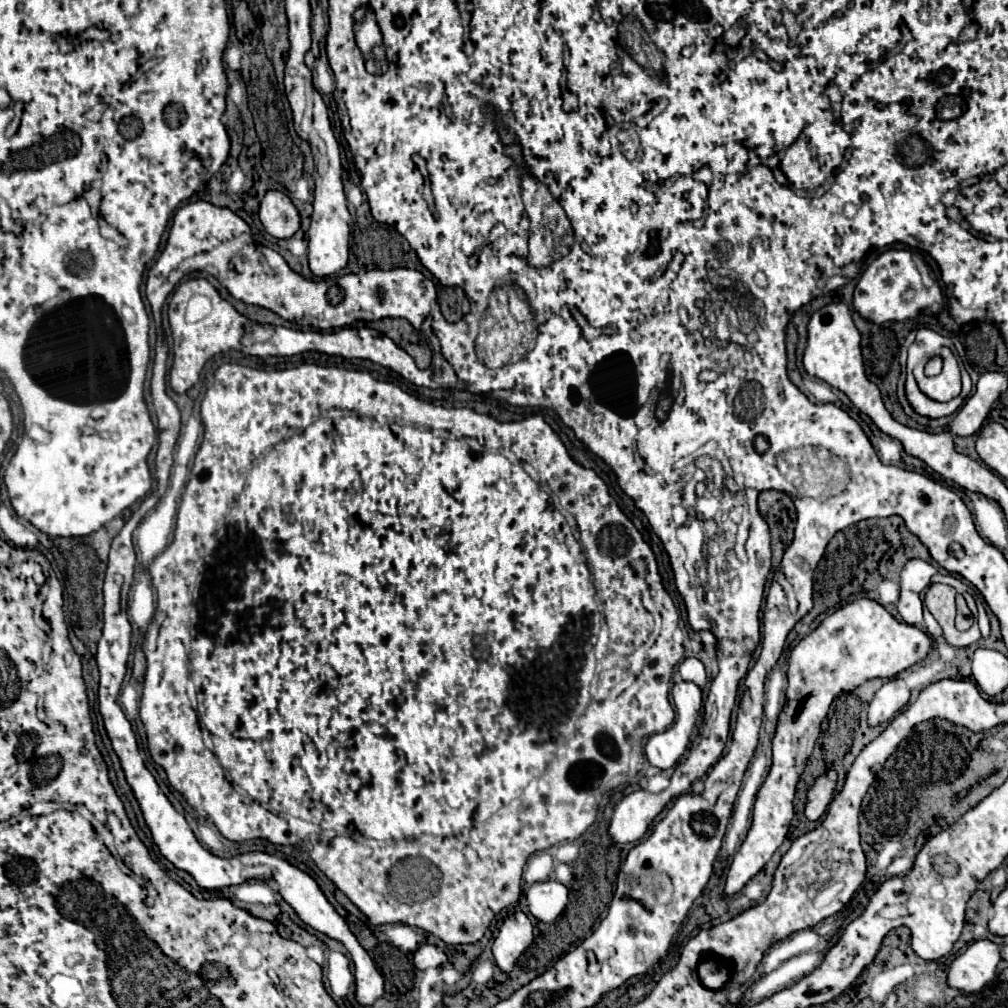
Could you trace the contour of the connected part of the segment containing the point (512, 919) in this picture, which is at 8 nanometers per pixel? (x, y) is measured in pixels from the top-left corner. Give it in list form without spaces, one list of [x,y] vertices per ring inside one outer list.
[[[516,912],[508,916],[492,944],[492,952],[496,958],[496,964],[510,972],[516,964],[516,960],[522,956],[522,952],[530,947],[534,939],[534,927],[530,920],[526,920],[524,912]]]

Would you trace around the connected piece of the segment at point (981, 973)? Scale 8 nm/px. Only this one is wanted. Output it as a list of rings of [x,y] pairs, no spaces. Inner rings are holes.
[[[976,940],[972,942],[962,956],[958,956],[948,972],[948,986],[958,988],[962,992],[978,992],[996,976],[996,964],[1000,962],[1000,946],[992,940]]]

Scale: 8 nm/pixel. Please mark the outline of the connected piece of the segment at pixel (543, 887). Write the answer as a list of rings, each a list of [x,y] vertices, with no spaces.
[[[556,880],[536,882],[526,892],[528,908],[534,918],[554,922],[568,904],[568,888]]]

